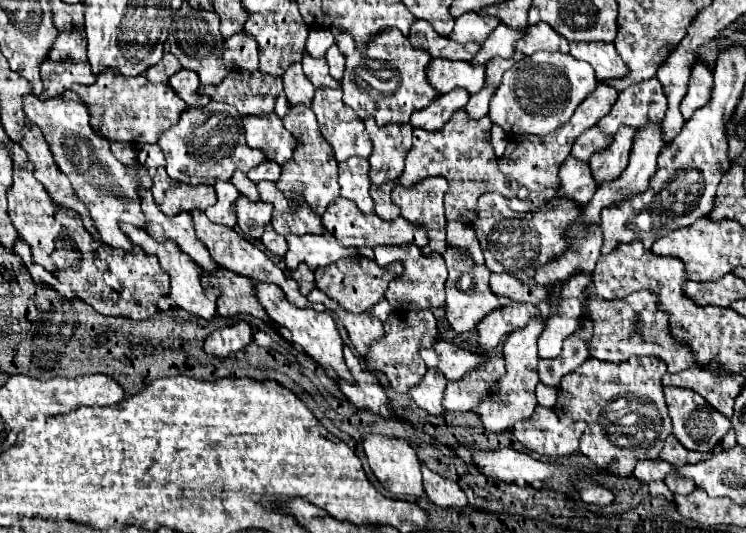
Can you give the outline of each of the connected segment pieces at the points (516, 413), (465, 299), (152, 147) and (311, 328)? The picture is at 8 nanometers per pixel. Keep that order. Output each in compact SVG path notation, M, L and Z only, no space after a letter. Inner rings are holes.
M532 320L532 324L528 324L520 332L512 332L512 336L508 336L504 340L502 354L504 354L504 360L506 360L506 374L502 378L498 378L494 382L490 394L486 398L482 398L476 408L472 408L472 412L478 414L478 418L482 420L482 426L488 432L510 430L518 420L526 420L526 418L532 416L532 412L536 408L534 388L540 382L540 378L538 378L538 360L540 358L538 358L536 342L538 342L538 336L542 334L544 326L546 324L540 324L538 320Z
M448 246L448 250L442 254L448 266L448 280L446 280L446 322L450 324L450 328L458 334L470 332L476 328L476 324L494 308L500 308L500 300L498 296L490 290L488 278L490 272L486 266L476 264L472 260L472 256L456 246Z
M142 144L140 152L138 152L138 162L144 168L160 168L166 164L164 154L160 152L160 146L156 146L156 144Z
M256 284L256 294L258 294L260 304L268 312L268 316L278 326L284 326L292 334L292 344L300 352L308 354L322 368L332 368L338 378L342 378L346 382L354 382L354 378L348 372L346 362L344 362L344 354L342 354L344 344L342 344L342 338L340 338L340 334L336 330L336 324L334 324L334 320L332 320L332 316L328 312L314 312L310 308L296 308L296 306L288 304L288 300L284 300L284 294L278 288L272 288L272 284Z

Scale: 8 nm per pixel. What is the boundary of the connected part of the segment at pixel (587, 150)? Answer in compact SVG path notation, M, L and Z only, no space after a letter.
M594 126L594 128L590 128L588 132L584 132L584 134L580 136L580 140L576 140L576 144L572 146L570 156L574 156L574 158L580 160L580 162L588 162L594 152L600 152L600 150L608 148L610 142L612 142L612 140L608 140L608 136L604 136L604 134Z

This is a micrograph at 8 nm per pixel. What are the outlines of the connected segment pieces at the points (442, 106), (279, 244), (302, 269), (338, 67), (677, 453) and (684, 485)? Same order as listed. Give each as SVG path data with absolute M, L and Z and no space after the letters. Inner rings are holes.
M452 90L444 96L438 96L436 100L432 100L432 104L428 104L428 108L414 112L410 118L410 124L414 128L424 128L428 132L436 132L440 130L452 116L452 112L464 108L464 104L468 102L468 92L464 90Z
M268 224L268 226L264 228L262 244L264 244L264 248L266 248L266 250L270 250L272 254L284 256L284 252L286 252L286 240L284 240L284 236L280 236L280 234L276 234L276 232L274 232L272 224Z
M300 264L294 272L290 272L290 276L298 282L300 286L300 292L306 296L310 292L310 288L314 286L314 272L306 266L306 264Z
M336 44L328 48L328 52L326 52L326 62L328 62L328 68L330 68L330 76L332 76L334 80L342 80L342 74L344 74L344 56L342 56L342 52L336 48Z
M670 434L666 444L664 444L664 448L662 448L662 452L658 454L658 458L668 462L668 464L672 464L674 468L680 468L680 466L686 464L686 454L688 454L688 450L682 448L682 444Z
M676 470L670 472L670 474L664 478L664 484L670 488L672 494L690 494L690 492L696 488L696 484L694 484L690 478L678 476Z

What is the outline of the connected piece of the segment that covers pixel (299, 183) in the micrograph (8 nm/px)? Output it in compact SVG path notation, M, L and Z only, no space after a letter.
M304 104L298 106L290 106L286 116L282 118L284 128L296 138L296 148L292 154L292 160L288 160L288 164L282 166L282 174L276 180L276 188L284 192L284 198L290 202L292 208L296 208L298 204L306 202L314 214L322 216L326 206L336 200L340 196L340 186L338 186L338 162L334 158L332 146L324 140L324 136L320 134L316 116L310 108L306 108Z

